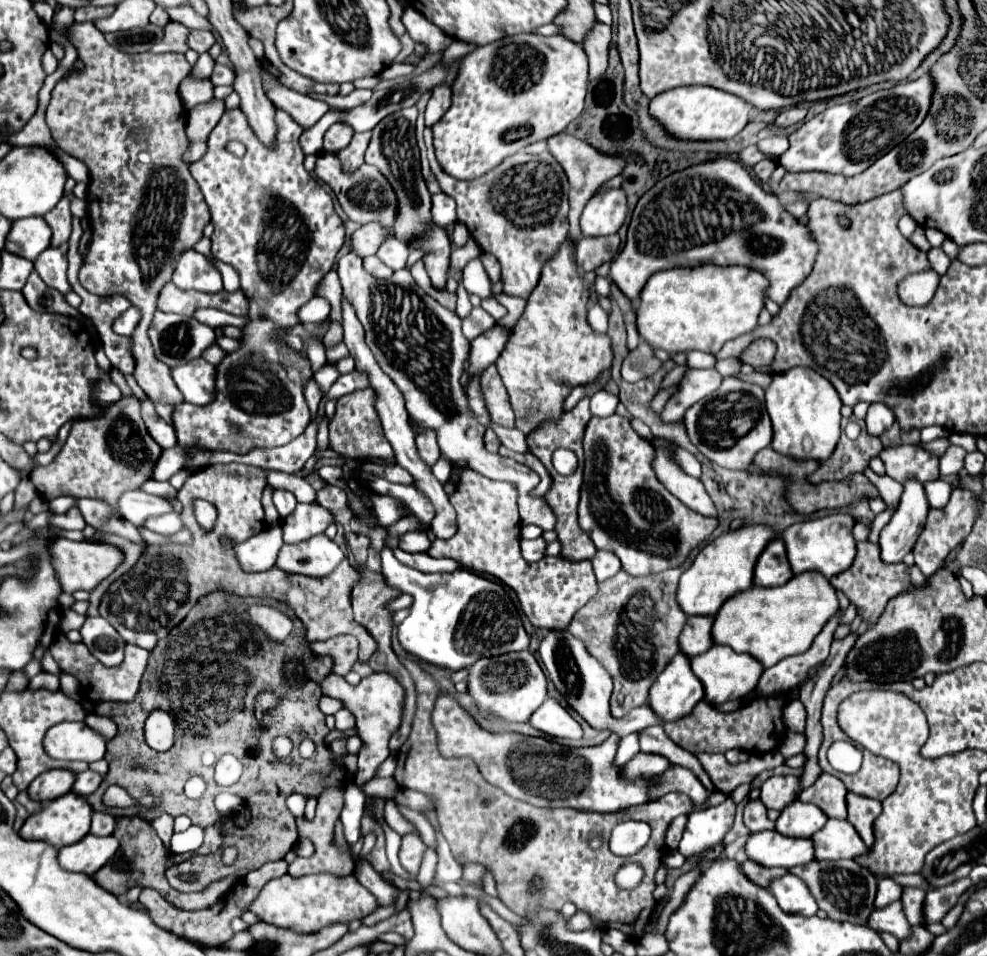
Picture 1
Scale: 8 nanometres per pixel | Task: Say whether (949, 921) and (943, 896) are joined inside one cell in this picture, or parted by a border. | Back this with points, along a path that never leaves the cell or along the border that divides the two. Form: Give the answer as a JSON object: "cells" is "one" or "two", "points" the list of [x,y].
{"cells":"two","points":[[940,923],[946,916],[946,913],[958,902]]}

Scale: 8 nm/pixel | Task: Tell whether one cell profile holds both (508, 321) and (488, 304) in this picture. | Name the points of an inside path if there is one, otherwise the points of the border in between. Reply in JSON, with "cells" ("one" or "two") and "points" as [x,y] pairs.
{"cells":"two","points":[[495,297],[507,309],[507,315],[497,322]]}

